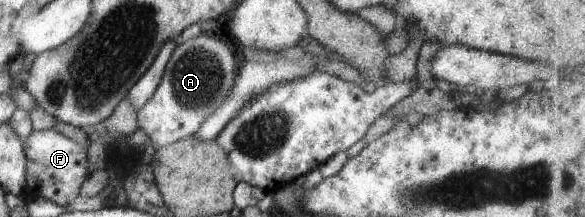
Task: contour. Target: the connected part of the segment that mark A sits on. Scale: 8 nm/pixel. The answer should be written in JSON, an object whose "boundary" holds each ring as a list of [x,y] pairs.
{"boundary":[[[204,34],[176,46],[176,52],[172,52],[172,56],[166,64],[160,85],[156,88],[152,98],[137,112],[139,128],[146,133],[156,149],[190,137],[206,120],[206,116],[216,112],[217,106],[228,98],[232,84],[236,80],[237,69],[242,61],[239,55],[234,55],[234,52],[226,44],[218,42],[210,36],[204,36]]]}

